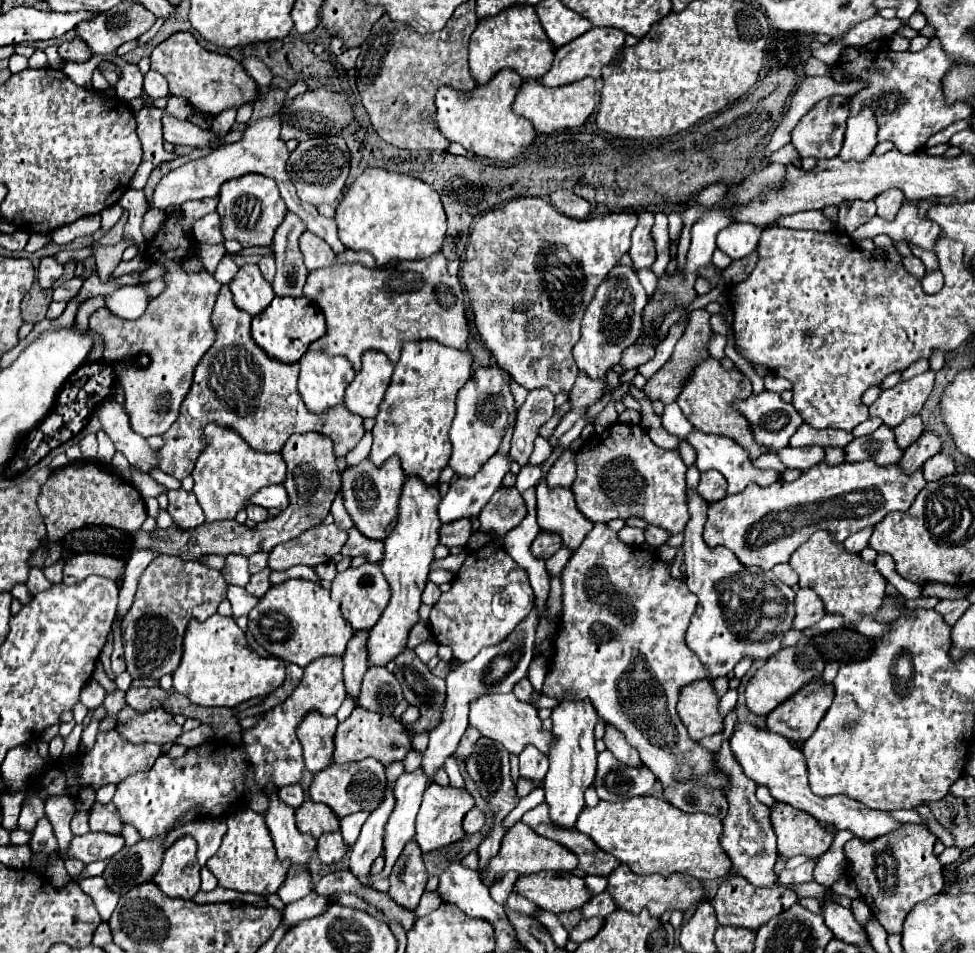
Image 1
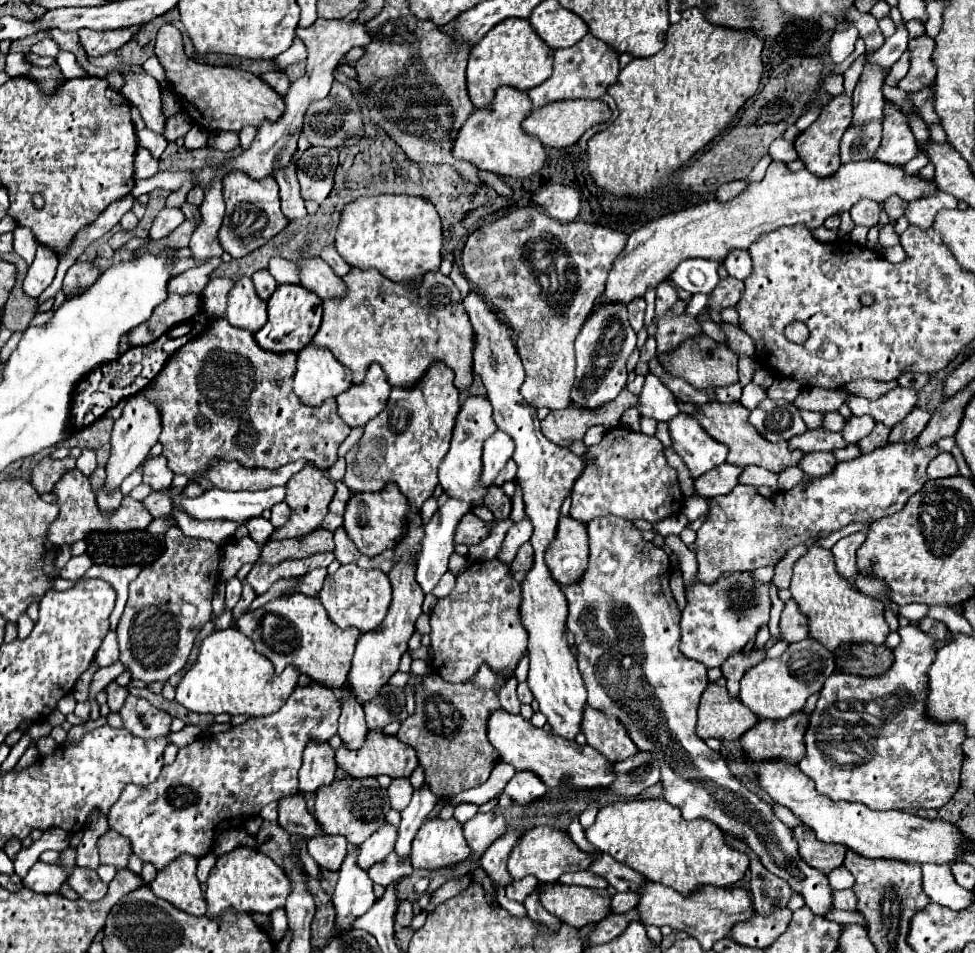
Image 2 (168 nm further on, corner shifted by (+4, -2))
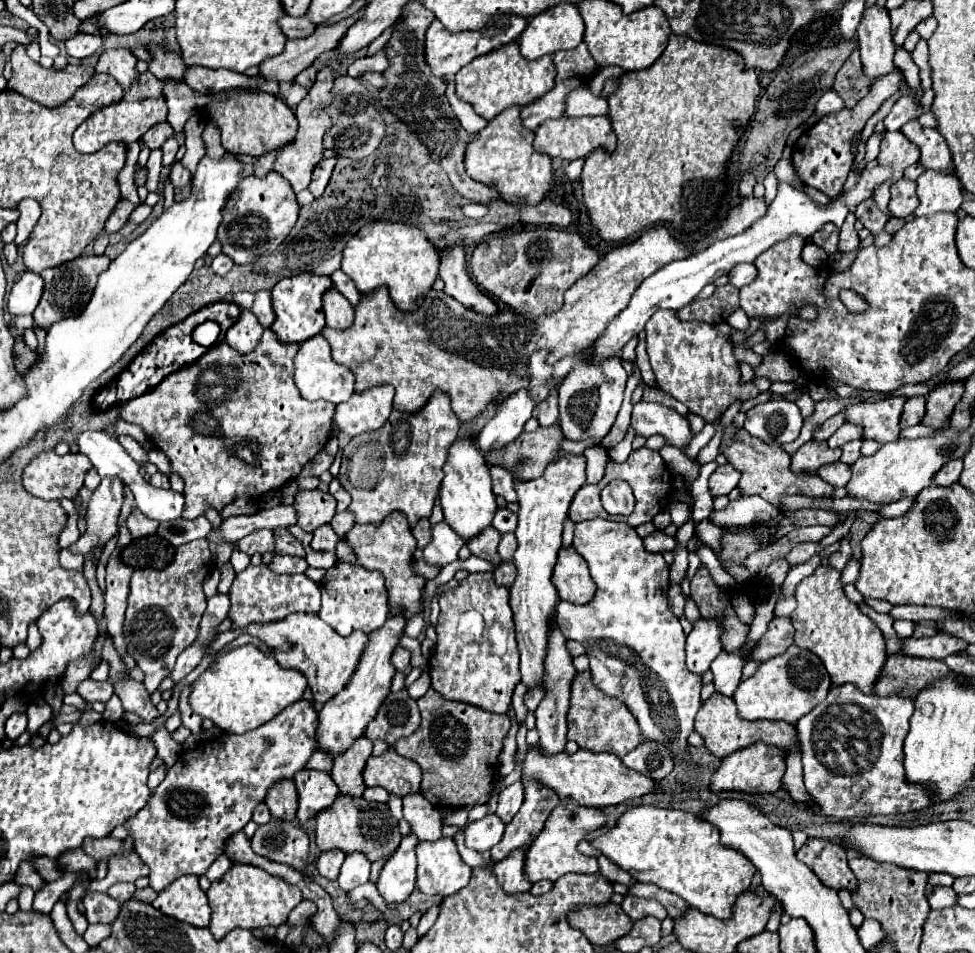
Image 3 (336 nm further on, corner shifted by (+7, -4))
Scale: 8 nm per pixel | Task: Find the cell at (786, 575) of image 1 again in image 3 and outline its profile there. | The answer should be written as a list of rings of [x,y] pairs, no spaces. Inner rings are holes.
[[[839,541],[833,543],[833,545],[829,545],[829,547],[821,547],[819,543],[799,543],[797,547],[791,549],[791,553],[787,555],[787,561],[789,561],[789,565],[793,567],[793,565],[797,565],[797,563],[803,563],[803,561],[811,559],[813,555],[819,555],[821,559],[823,559],[823,557],[829,557],[831,553],[839,551],[839,548]]]

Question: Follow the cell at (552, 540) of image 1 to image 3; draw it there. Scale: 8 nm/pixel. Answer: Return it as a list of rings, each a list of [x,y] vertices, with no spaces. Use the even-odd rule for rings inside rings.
[[[511,561],[501,563],[501,565],[493,571],[493,579],[495,579],[495,583],[501,585],[501,587],[509,587],[509,583],[513,583],[515,575],[517,575],[517,569],[513,567]]]

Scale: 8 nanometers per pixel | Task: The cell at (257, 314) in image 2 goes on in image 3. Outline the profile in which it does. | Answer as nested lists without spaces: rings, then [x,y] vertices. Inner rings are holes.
[[[243,309],[241,319],[237,319],[237,323],[225,333],[225,343],[231,349],[235,349],[237,353],[247,355],[247,353],[255,351],[261,335],[263,335],[263,327],[257,323],[255,315],[251,315],[251,311]]]

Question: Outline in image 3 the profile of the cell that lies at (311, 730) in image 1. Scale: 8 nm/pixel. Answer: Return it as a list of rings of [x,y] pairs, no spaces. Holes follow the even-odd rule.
[[[303,769],[293,779],[297,785],[297,793],[299,793],[297,819],[301,825],[309,821],[311,817],[315,817],[317,813],[329,809],[339,795],[339,789],[333,783],[329,773]]]

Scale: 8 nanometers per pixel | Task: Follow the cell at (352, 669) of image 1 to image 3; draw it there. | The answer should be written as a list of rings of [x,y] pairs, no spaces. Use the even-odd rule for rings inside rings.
[[[361,737],[361,739],[357,739],[357,743],[353,743],[353,749],[345,751],[345,755],[339,755],[335,759],[331,777],[343,795],[349,795],[353,799],[363,795],[365,783],[363,783],[361,773],[367,765],[367,759],[371,757],[371,749],[373,749],[373,743],[369,743],[369,739],[365,739],[365,737]]]

